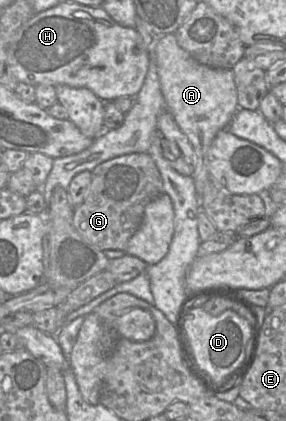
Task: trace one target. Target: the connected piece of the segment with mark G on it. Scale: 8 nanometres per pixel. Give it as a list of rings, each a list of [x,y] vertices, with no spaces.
[[[147,152],[115,157],[96,166],[91,174],[84,201],[74,209],[72,226],[101,251],[125,252],[129,239],[141,224],[146,205],[164,192],[161,174]]]

